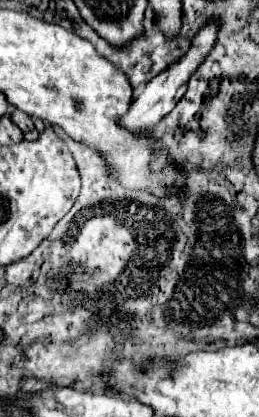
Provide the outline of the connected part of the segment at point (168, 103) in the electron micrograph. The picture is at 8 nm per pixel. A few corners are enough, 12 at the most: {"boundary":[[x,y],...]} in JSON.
{"boundary":[[218,20],[194,34],[176,64],[152,78],[120,120],[152,130],[188,90],[216,44]]}

